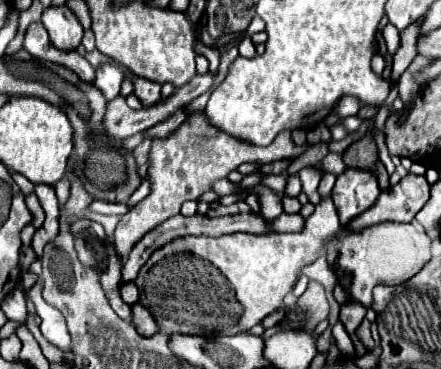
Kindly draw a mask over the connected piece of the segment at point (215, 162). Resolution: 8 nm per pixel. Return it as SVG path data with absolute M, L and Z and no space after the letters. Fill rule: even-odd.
M204 112L190 114L186 118L186 122L182 122L182 126L174 134L170 134L166 140L154 138L152 150L150 150L150 168L148 168L148 176L152 180L152 192L148 198L144 198L140 204L136 204L128 214L124 214L122 220L118 222L118 226L112 234L112 246L114 246L116 254L122 260L126 260L130 250L136 246L136 242L146 232L160 226L168 218L176 216L180 212L182 202L196 200L202 192L210 190L212 182L226 178L228 172L236 170L240 164L246 164L246 162L268 164L268 162L276 162L276 160L294 160L309 146L307 143L303 146L296 146L292 142L290 132L280 132L276 136L276 140L266 148L244 144L242 140L236 140L236 138L220 132L218 128L214 128L208 122L208 118L204 116Z

